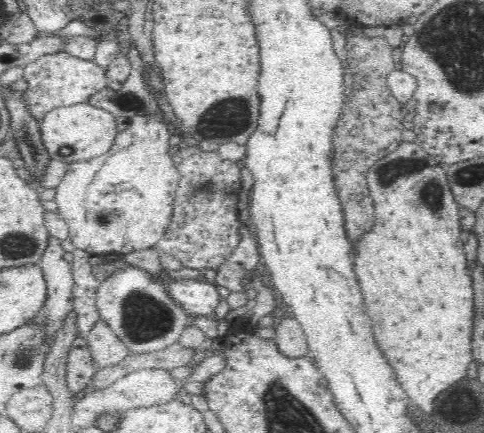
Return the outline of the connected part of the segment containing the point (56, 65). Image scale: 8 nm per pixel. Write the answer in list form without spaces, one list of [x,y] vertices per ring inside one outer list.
[[[57,46],[49,47],[43,56],[22,67],[22,79],[27,87],[21,93],[21,100],[27,104],[29,114],[39,122],[56,107],[73,106],[92,101],[95,93],[111,85],[105,72],[93,60],[83,61]]]

